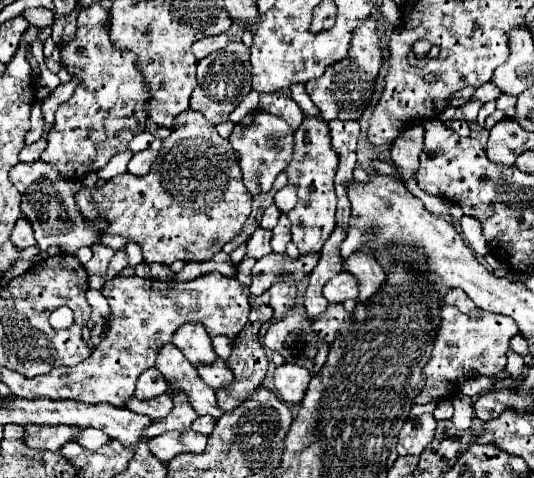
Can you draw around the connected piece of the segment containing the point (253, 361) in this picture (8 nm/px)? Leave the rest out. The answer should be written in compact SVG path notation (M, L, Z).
M261 294L261 296L249 296L249 304L251 304L251 316L249 316L249 322L247 326L241 330L241 334L235 338L235 348L233 348L233 354L227 358L227 366L231 368L235 380L227 386L221 386L217 388L217 402L219 402L219 408L223 412L229 412L233 410L235 406L239 406L241 402L245 402L247 398L251 398L251 394L263 384L265 380L265 374L267 374L267 368L269 368L269 358L267 358L267 352L265 348L261 346L259 342L259 328L263 322L271 320L273 316L273 310L269 306L269 294Z

